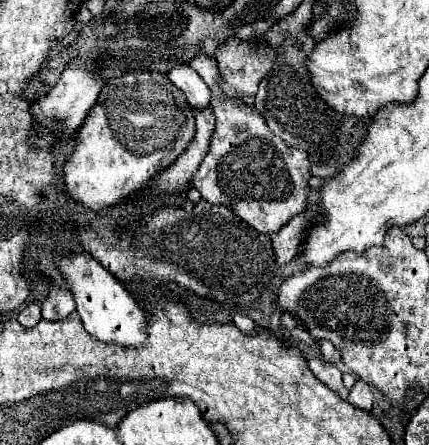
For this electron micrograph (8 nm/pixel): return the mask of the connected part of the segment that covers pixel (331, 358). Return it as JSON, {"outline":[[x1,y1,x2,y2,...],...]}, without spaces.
{"outline":[[320,342,320,346,322,346,322,358,326,360,326,362,332,362,332,364,336,364,336,362,340,362,340,354,338,354,338,350,330,344,330,342]]}

